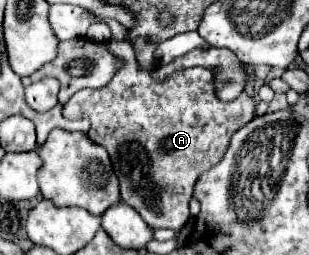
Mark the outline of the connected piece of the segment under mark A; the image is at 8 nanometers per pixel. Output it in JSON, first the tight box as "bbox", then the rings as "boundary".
{"bbox":[63,39,255,231],"boundary":[[[109,39],[105,47],[109,47],[117,59],[121,59],[121,71],[117,71],[117,75],[113,75],[105,87],[77,91],[63,105],[63,115],[69,119],[87,117],[91,121],[87,137],[107,149],[115,175],[121,183],[121,201],[131,205],[153,229],[179,231],[191,219],[189,199],[197,177],[223,157],[231,135],[253,119],[255,103],[247,89],[231,103],[219,101],[213,85],[213,71],[207,67],[191,67],[185,71],[175,71],[169,75],[169,79],[153,79],[155,65],[143,69],[137,63],[135,49],[129,47],[129,43]]]}

